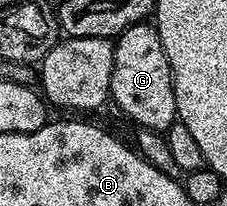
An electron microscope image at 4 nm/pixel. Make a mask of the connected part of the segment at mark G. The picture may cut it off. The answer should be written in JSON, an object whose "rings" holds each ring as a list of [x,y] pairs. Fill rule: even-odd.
{"rings":[[[143,22],[128,26],[116,37],[114,61],[112,62],[110,96],[118,108],[130,120],[135,120],[139,129],[164,134],[176,123],[176,94],[170,63],[164,54],[160,34],[153,23]]]}

